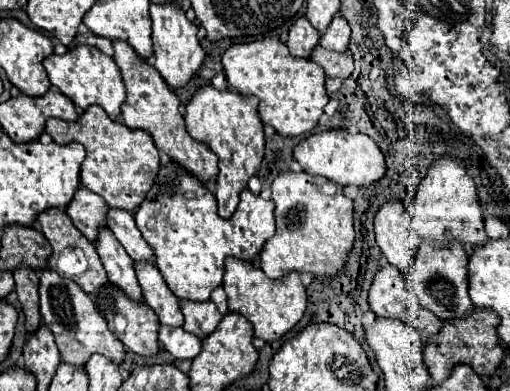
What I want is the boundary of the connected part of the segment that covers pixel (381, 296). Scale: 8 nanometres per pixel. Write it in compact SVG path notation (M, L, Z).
M380 267L370 287L368 303L376 317L400 319L426 339L440 331L442 321L436 319L428 309L420 307L418 299L404 287L404 277L396 267Z

